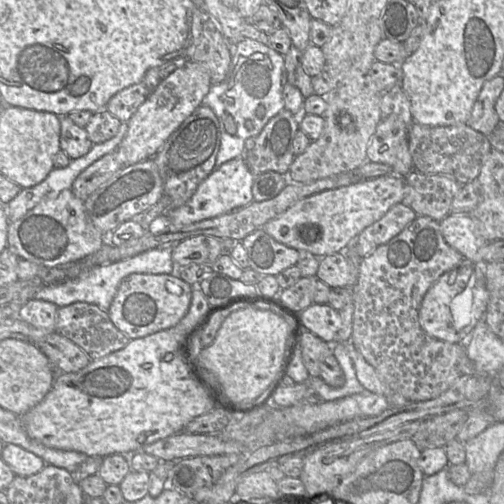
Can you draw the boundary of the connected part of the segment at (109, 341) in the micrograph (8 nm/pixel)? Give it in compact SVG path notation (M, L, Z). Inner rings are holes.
M75 302L57 309L55 331L80 347L91 360L105 357L126 347L129 337L118 330L107 312L94 304Z

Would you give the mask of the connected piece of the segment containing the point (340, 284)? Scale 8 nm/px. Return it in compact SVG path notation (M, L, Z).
M343 252L321 257L316 278L333 288L352 288L358 279L359 265L351 262Z

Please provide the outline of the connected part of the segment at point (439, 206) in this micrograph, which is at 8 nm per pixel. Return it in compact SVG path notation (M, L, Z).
M413 170L404 178L402 204L410 207L418 216L427 216L440 222L450 214L453 198L463 185L447 175L423 174Z

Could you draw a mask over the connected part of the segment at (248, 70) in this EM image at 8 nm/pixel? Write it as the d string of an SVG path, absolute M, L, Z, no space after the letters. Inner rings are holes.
M245 38L232 47L232 61L227 77L222 82L213 84L202 101L202 105L211 108L221 123L220 148L216 157L214 169L218 169L227 161L242 157L245 151L245 141L249 138L257 137L268 121L284 109L282 95L282 88L284 85L282 74L285 69L284 65L285 60L283 55L256 40ZM259 106L264 106L265 108L265 113L261 118L256 114L256 110ZM225 116L233 117L236 123L237 131L234 135L229 134L223 128L223 122L226 122L223 120ZM246 121L252 121L252 129L249 130L246 128Z

